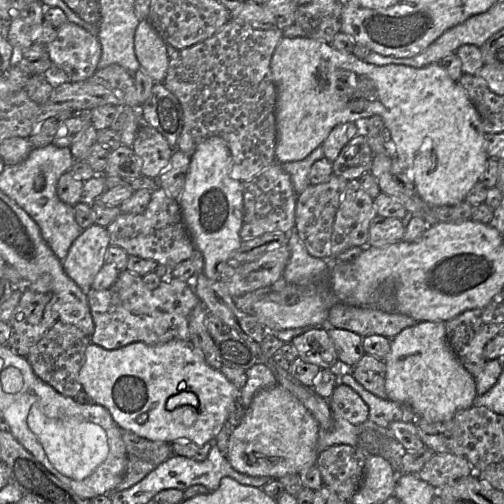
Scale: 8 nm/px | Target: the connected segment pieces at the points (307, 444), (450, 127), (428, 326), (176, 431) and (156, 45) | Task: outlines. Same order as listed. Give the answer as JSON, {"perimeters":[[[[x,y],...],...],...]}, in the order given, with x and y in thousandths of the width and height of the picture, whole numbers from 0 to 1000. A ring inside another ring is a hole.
{"perimeters":[[[[552,760],[538,770],[518,772],[504,784],[474,841],[458,855],[450,909],[468,935],[494,944],[556,950],[571,940],[597,940],[627,921],[633,851],[621,821]]],[[[562,73],[538,117],[538,147],[550,177],[546,313],[554,323],[601,317],[643,278],[665,250],[685,242],[756,230],[784,286],[784,310],[798,337],[817,333],[819,315],[841,278],[857,280],[867,327],[855,343],[823,341],[819,365],[833,393],[859,409],[903,407],[921,399],[964,333],[962,262],[948,220],[927,181],[897,159],[871,125],[835,135],[774,127],[750,131],[700,105],[675,103],[657,85],[617,73]]],[[[831,637],[794,657],[776,673],[774,696],[762,712],[768,792],[808,804],[833,833],[883,837],[915,813],[938,806],[946,786],[944,752],[923,732],[893,690],[883,659],[885,637]]],[[[337,675],[313,685],[264,679],[246,688],[212,694],[179,681],[169,696],[169,718],[157,738],[163,774],[220,821],[242,853],[254,853],[302,875],[341,879],[377,873],[399,885],[421,879],[438,849],[450,843],[454,823],[464,815],[476,772],[462,764],[437,736],[415,726],[399,696],[377,675]],[[357,778],[383,778],[395,792],[397,810],[363,804],[341,815],[329,810],[333,792]]],[[[282,38],[268,60],[266,99],[278,135],[306,165],[323,165],[337,115],[327,81],[292,38]]]]}

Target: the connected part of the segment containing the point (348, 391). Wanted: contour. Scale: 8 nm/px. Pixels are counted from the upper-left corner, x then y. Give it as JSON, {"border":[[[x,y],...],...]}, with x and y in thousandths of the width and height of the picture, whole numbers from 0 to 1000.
{"border":[[[669,764],[651,800],[663,829],[681,829],[700,843],[712,843],[730,833],[730,804],[704,774],[688,764]]]}

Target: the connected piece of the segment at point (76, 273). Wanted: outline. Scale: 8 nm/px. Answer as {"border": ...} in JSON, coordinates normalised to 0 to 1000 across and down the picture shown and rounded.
{"border":[[[183,444],[141,484],[123,530],[133,548],[171,583],[183,560],[208,524],[208,506],[218,488],[210,450]]]}

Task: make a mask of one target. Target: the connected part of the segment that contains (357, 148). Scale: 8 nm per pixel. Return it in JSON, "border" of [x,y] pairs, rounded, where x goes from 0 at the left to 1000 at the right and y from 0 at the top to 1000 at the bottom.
{"border":[[[708,268],[681,292],[659,321],[661,347],[687,357],[708,355],[718,345],[734,341],[740,312],[742,304],[726,272]]]}

